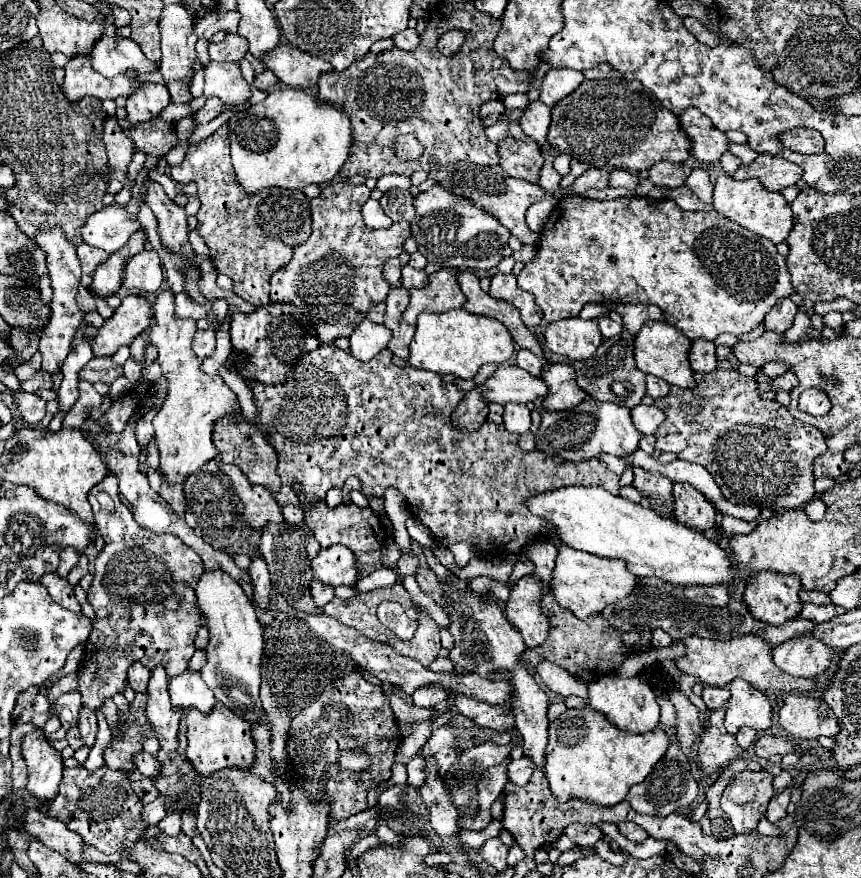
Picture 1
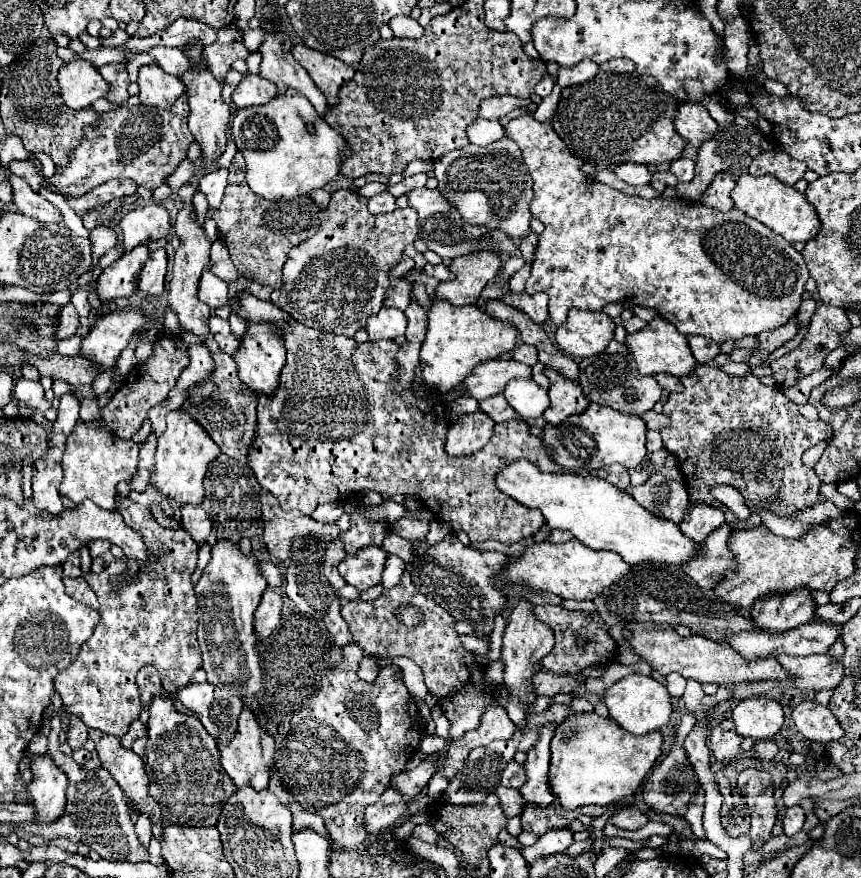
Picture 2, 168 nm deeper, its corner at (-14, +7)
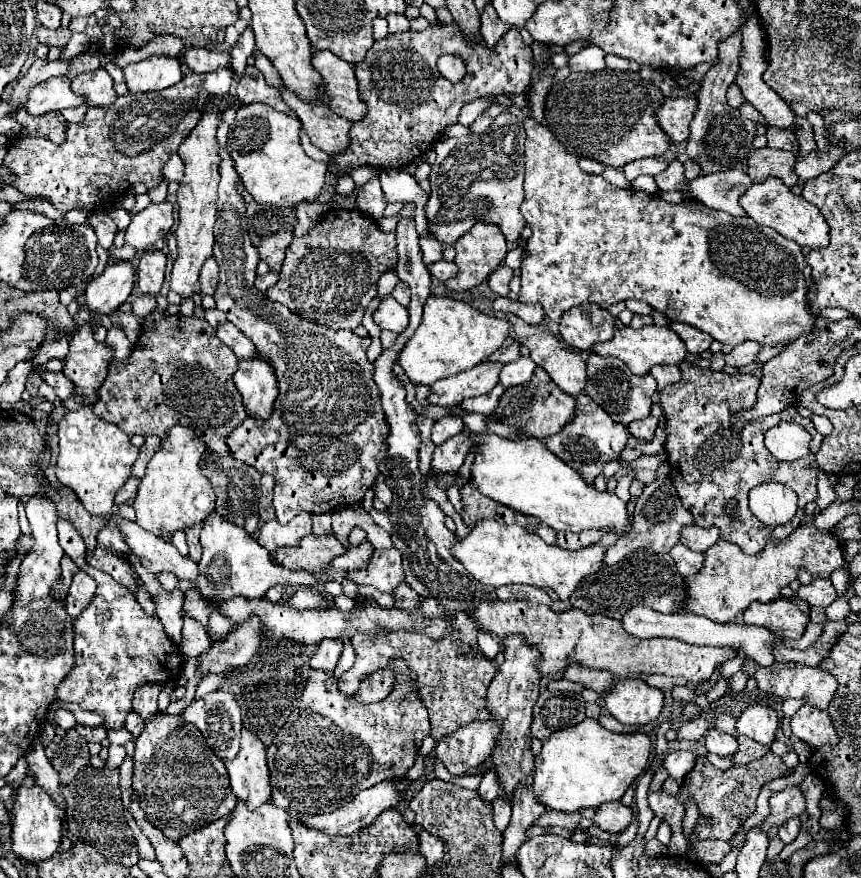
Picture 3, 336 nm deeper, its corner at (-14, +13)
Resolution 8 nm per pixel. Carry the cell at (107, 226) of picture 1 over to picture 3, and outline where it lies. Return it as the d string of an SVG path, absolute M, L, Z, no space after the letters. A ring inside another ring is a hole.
M168 201L150 203L146 209L132 215L130 225L126 227L126 245L144 251L148 245L164 239L172 225L172 205Z

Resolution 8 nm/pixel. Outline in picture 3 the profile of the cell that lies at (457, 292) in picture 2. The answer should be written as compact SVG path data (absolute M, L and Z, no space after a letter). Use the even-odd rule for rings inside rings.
M474 223L474 227L454 243L454 249L456 249L454 263L458 265L458 273L456 273L456 277L446 281L446 289L450 293L466 291L466 289L480 285L482 281L486 281L488 275L504 261L504 257L508 253L506 237L502 235L502 231L498 227L492 227L490 223Z

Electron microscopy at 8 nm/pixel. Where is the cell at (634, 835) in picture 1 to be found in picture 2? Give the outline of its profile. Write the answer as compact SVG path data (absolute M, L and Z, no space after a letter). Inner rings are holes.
M630 807L630 809L618 809L612 813L610 817L610 823L616 825L618 829L628 829L628 831L634 831L634 829L640 829L642 825L648 823L648 817L638 811L636 807Z

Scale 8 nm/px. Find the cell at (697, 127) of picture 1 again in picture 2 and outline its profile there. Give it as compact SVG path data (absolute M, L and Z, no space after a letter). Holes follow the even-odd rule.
M682 103L674 117L674 129L682 139L688 141L688 145L698 149L706 137L714 135L718 123L710 117L706 107L698 103Z

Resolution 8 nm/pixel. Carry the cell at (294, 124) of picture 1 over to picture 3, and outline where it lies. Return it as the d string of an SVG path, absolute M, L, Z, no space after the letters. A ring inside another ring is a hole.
M264 103L242 105L236 111L236 119L228 131L226 151L232 157L246 191L256 203L290 207L302 201L314 201L320 195L328 167L304 153L300 129L302 123L298 117L278 113Z

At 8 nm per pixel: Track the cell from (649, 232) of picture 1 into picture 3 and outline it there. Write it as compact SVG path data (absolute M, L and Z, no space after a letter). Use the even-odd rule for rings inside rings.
M526 117L524 119L524 129L526 129L526 181L524 181L526 199L520 207L520 211L526 217L526 221L532 225L532 237L526 243L524 257L522 257L522 267L520 267L520 277L522 277L522 289L520 289L520 295L518 295L520 301L542 303L550 321L558 321L560 315L574 305L596 303L598 307L608 309L610 305L626 301L626 299L640 299L640 301L646 301L648 305L652 305L656 311L664 313L670 321L688 323L688 325L712 335L716 341L728 343L728 345L740 345L748 339L754 339L762 345L778 345L780 341L788 343L788 341L794 341L800 335L812 331L814 315L810 315L808 303L804 301L806 285L804 285L802 271L806 267L806 261L804 261L804 255L802 255L798 243L794 243L790 239L784 239L772 227L758 225L750 217L726 215L722 211L708 209L704 203L698 203L696 199L684 199L680 203L666 203L662 197L650 195L650 193L644 193L644 191L612 189L612 185L602 175L584 173L578 165L578 157L570 155L566 151L566 147L562 147L558 143L558 139L554 139L554 133L546 125L540 125L540 123L536 123L536 119Z

